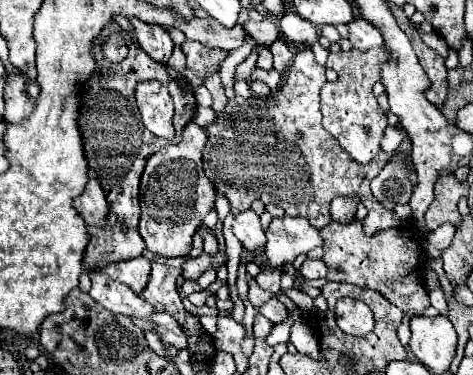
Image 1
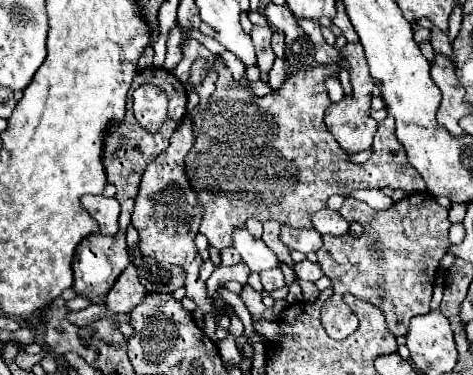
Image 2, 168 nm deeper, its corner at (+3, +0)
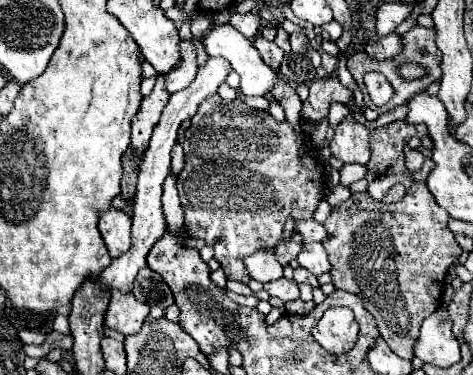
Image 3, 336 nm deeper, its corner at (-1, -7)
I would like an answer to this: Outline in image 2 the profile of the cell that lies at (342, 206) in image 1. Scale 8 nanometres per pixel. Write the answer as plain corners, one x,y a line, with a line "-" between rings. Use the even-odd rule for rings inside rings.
327,207
321,209
319,213
315,213
311,221
313,221
313,227
321,235
325,235
325,233
329,233
329,235
343,235
343,233
349,231
349,223
343,221
343,217
339,217
337,211
327,209

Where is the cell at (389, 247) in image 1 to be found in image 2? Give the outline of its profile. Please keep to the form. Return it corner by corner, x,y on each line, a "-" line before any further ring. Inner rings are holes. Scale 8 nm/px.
429,193
409,195
387,211
373,211
367,203
347,197
339,213
347,221
367,221
359,239
347,235
323,235
323,247
317,251
323,273
331,279
335,293
351,293
379,307
387,317
389,331
399,337
409,329
409,319
429,313
435,273
445,255
451,227
447,209
437,205

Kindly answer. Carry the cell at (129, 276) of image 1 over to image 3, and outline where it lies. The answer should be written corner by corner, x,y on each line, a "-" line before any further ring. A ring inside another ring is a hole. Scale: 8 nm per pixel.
111,292
109,306
105,312
105,326
125,336
137,334
149,314
149,306
135,300
133,294

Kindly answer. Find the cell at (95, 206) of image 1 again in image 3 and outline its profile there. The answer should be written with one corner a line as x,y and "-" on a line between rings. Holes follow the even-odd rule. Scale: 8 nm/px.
107,210
99,218
99,232
111,258
125,254
131,246
131,218
121,210

